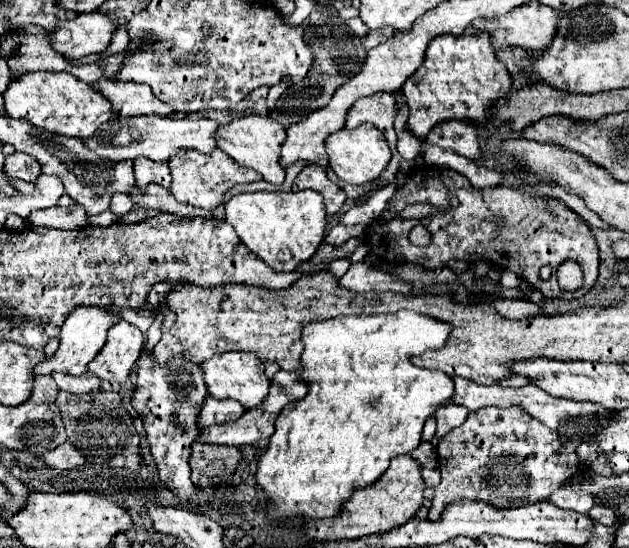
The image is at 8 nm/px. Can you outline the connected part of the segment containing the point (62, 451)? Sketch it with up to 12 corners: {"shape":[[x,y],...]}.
{"shape":[[70,444],[44,452],[40,462],[70,470],[84,464],[84,456]]}

